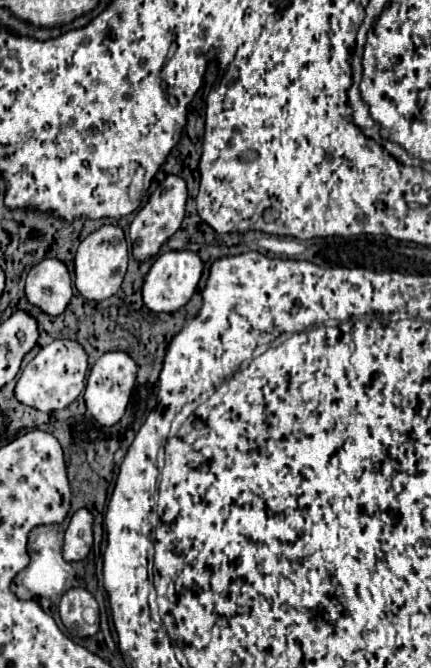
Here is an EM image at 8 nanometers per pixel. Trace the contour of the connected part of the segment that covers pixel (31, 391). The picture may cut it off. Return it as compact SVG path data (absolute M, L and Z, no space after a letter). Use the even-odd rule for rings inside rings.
M54 340L52 344L44 346L32 362L28 362L20 380L16 382L14 396L18 402L42 412L60 410L66 408L70 402L74 402L78 394L84 390L86 374L88 374L88 356L84 348L76 340Z

